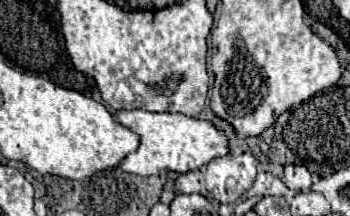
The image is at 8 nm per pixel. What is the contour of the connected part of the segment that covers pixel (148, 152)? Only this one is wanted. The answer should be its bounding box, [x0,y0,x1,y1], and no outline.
[114,109,228,175]

